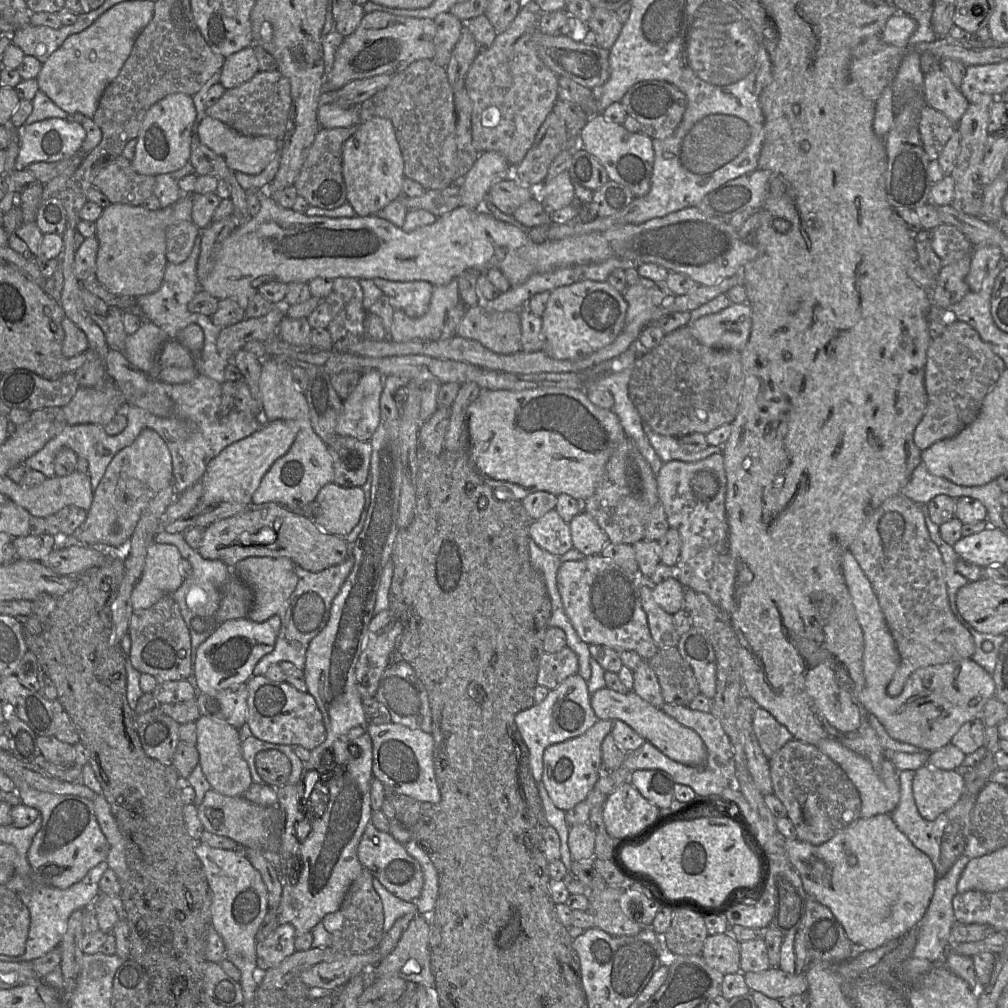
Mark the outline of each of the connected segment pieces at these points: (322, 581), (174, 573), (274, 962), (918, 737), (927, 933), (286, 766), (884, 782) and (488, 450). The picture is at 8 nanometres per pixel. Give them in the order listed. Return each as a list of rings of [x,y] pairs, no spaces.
[[[349,556],[342,563],[331,566],[320,572],[310,572],[301,566],[295,566],[298,577],[296,589],[290,599],[280,611],[281,629],[273,651],[264,655],[253,669],[253,675],[264,675],[272,665],[282,661],[291,662],[300,670],[304,670],[306,650],[311,640],[327,625],[333,599],[339,593],[341,586],[349,575],[353,566],[353,559]]]
[[[155,542],[149,545],[141,577],[131,595],[134,610],[149,608],[181,587],[184,582],[181,559],[179,550],[173,545]]]
[[[282,924],[264,940],[256,943],[256,967],[261,972],[278,966],[295,950],[297,935],[291,924]]]
[[[850,550],[843,554],[842,571],[863,634],[864,687],[858,695],[859,701],[897,741],[929,752],[950,744],[964,723],[981,718],[985,704],[995,696],[992,675],[971,658],[921,667],[907,678],[899,695],[889,695],[888,685],[900,663],[894,639],[871,583]]]
[[[971,833],[966,839],[966,845],[963,854],[953,864],[948,872],[939,876],[935,883],[934,893],[930,904],[918,922],[917,926],[917,942],[912,952],[911,959],[925,959],[931,964],[936,964],[944,959],[946,952],[949,950],[950,931],[953,924],[956,922],[952,900],[957,892],[957,883],[959,878],[967,865],[973,859],[981,857],[989,853],[988,850],[980,843],[978,838]]]
[[[274,749],[258,752],[255,756],[255,766],[263,782],[273,788],[286,785],[292,770],[288,757]]]
[[[823,739],[815,745],[845,772],[858,790],[861,799],[860,818],[869,818],[877,814],[891,814],[896,809],[900,800],[899,771],[889,758],[883,761],[880,770],[877,771],[868,758],[852,751],[836,740]]]
[[[538,387],[524,390],[483,389],[466,412],[468,455],[499,500],[522,500],[535,491],[567,494],[583,502],[595,491],[610,456],[626,436],[611,409],[592,404],[585,390]]]

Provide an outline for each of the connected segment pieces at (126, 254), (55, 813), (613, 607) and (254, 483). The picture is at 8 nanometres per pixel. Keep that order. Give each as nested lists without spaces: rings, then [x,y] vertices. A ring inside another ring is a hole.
[[[183,194],[174,204],[158,210],[148,210],[142,205],[111,203],[96,224],[95,236],[99,242],[95,277],[115,295],[138,297],[159,290],[165,274],[166,230],[170,225],[192,221],[191,194]]]
[[[13,779],[21,804],[37,809],[41,815],[41,827],[33,838],[28,850],[27,858],[32,869],[34,882],[67,889],[79,882],[90,869],[106,860],[108,843],[97,822],[93,802],[89,799],[75,795],[57,795],[42,792],[30,787],[22,779]]]
[[[598,554],[580,560],[562,562],[556,580],[564,611],[581,640],[588,645],[607,646],[617,652],[634,651],[644,661],[656,655],[659,648],[650,634],[647,615],[640,598],[640,587],[645,580],[639,573],[625,570]]]
[[[293,420],[268,422],[250,436],[233,443],[212,459],[201,479],[202,494],[197,506],[220,503],[251,504],[252,495],[273,463],[285,455],[293,445],[299,425]]]

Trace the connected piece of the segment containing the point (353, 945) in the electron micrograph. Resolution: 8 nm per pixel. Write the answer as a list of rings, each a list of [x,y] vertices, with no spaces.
[[[363,869],[345,895],[340,908],[344,916],[344,924],[341,930],[332,934],[331,940],[331,947],[339,955],[363,954],[376,948],[383,938],[383,904],[373,887],[373,879],[371,872]]]

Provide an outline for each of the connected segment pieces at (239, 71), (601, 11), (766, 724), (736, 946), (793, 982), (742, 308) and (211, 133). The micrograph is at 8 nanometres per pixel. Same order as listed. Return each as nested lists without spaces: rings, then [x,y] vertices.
[[[253,46],[246,47],[227,57],[221,71],[220,83],[226,90],[249,81],[259,71],[259,63]]]
[[[593,8],[592,15],[585,26],[596,36],[597,46],[610,50],[622,29],[616,13],[605,8]]]
[[[760,707],[754,711],[753,730],[760,749],[768,760],[793,739],[785,726]]]
[[[730,932],[709,935],[700,955],[711,968],[724,975],[740,972],[740,943]]]
[[[770,967],[763,972],[743,973],[751,991],[763,993],[772,999],[782,999],[807,993],[808,983],[804,974],[790,974],[779,967]]]
[[[731,303],[725,309],[704,315],[687,326],[692,336],[703,345],[740,352],[751,332],[751,307],[748,303]]]
[[[206,115],[197,128],[197,134],[202,144],[221,156],[227,166],[234,172],[250,175],[261,173],[269,164],[278,150],[278,141],[267,136],[245,136],[233,130],[223,122]]]

